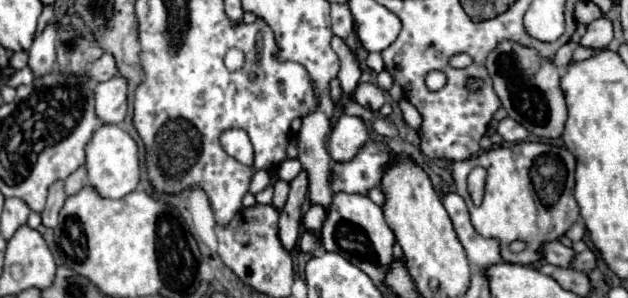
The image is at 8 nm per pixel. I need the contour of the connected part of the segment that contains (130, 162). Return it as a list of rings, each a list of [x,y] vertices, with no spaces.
[[[102,124],[90,144],[86,146],[86,168],[90,184],[98,190],[104,198],[122,198],[130,194],[140,182],[140,160],[138,160],[138,144],[134,138],[124,132],[116,124]]]

